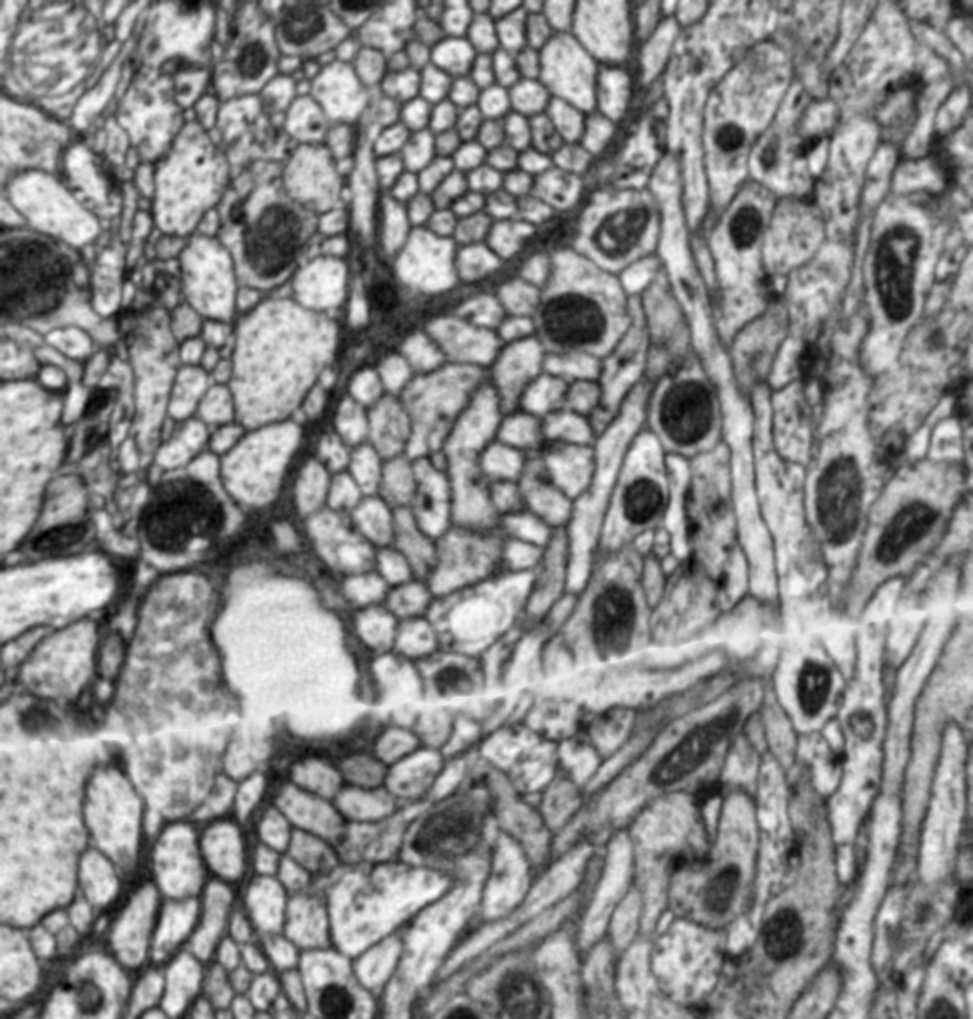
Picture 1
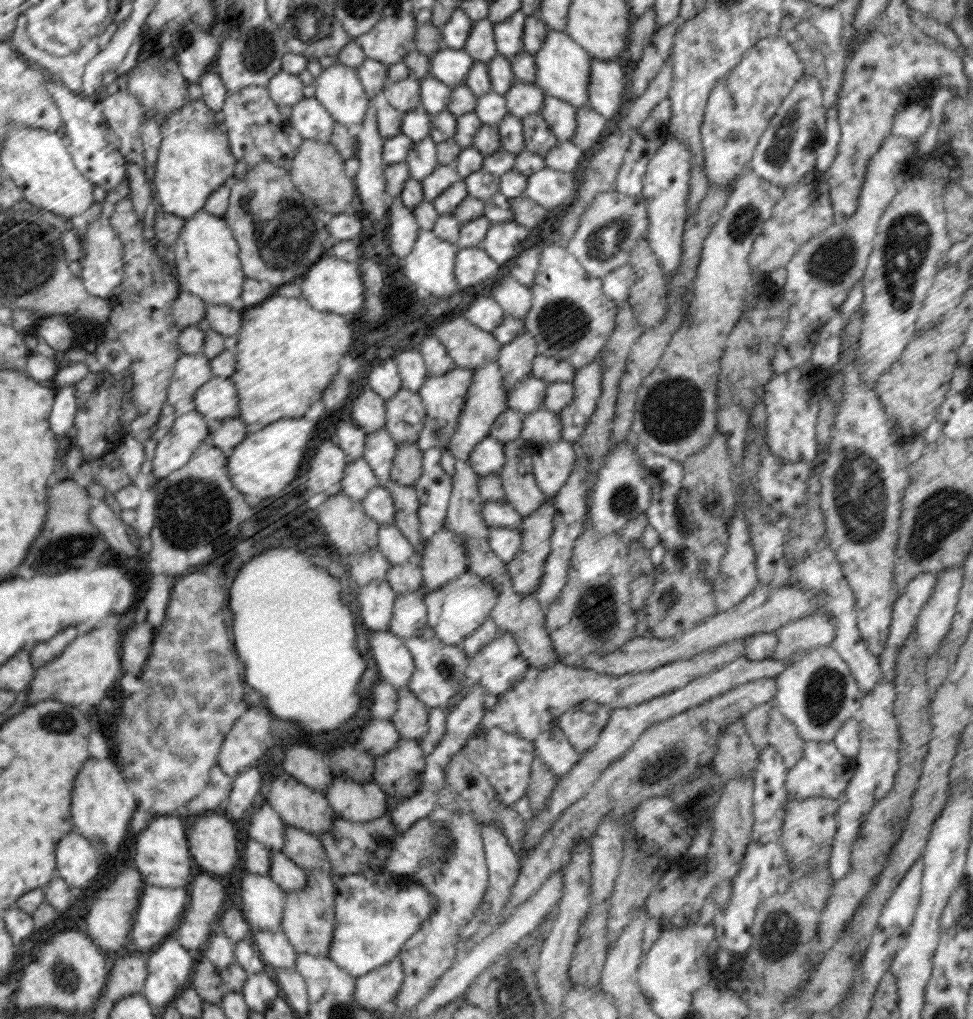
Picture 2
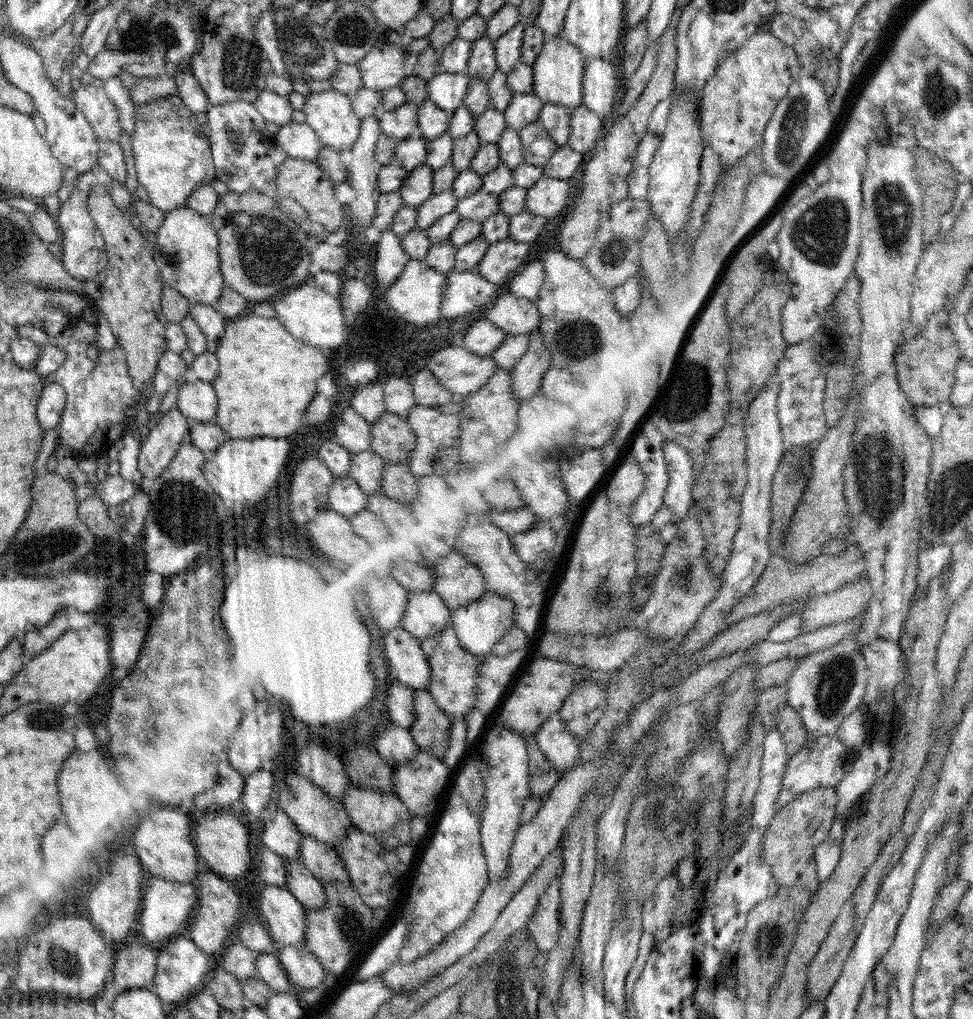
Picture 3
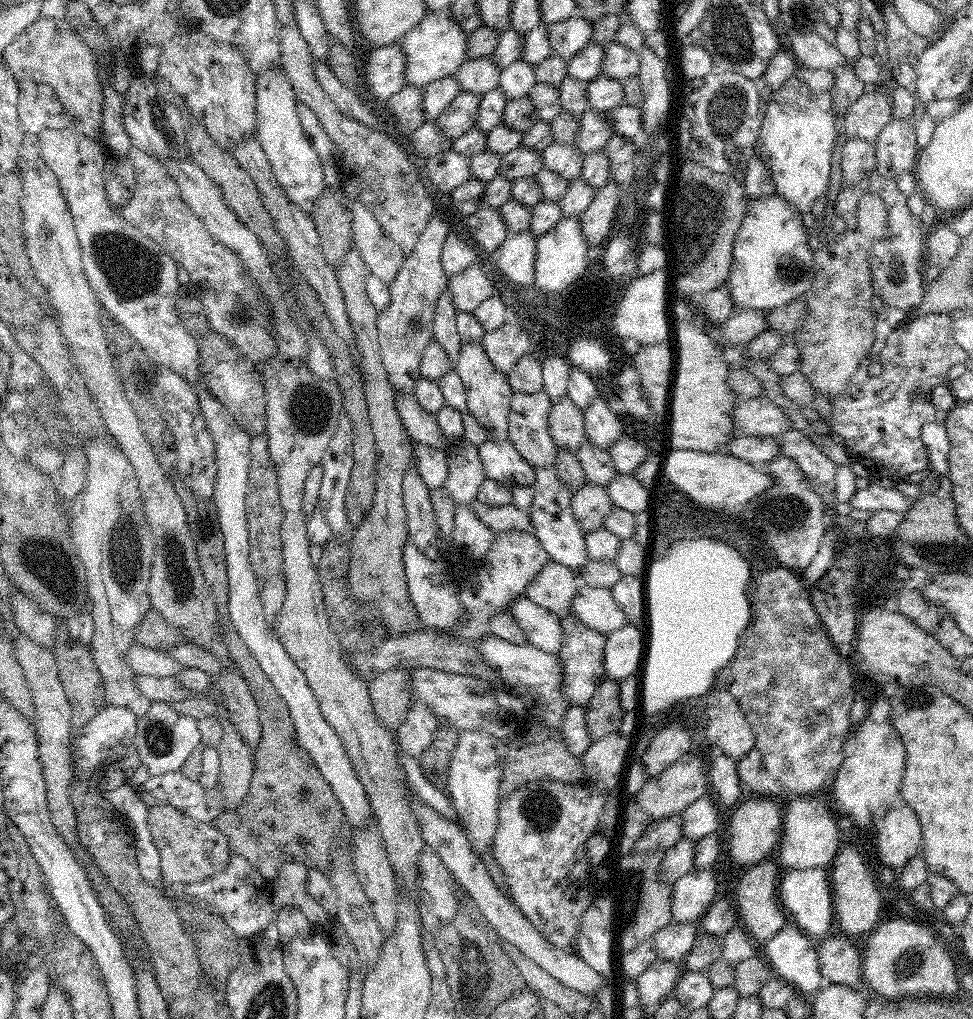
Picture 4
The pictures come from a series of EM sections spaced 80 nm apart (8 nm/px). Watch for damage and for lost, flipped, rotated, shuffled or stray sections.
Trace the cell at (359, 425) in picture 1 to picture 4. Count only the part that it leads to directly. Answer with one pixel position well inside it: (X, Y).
(601, 428)

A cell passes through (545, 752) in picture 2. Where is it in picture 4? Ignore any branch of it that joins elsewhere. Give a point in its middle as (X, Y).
(415, 735)

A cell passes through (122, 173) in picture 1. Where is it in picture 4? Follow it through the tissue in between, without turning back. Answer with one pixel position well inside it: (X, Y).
(864, 119)

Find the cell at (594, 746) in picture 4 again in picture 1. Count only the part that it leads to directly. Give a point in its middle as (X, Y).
(410, 776)

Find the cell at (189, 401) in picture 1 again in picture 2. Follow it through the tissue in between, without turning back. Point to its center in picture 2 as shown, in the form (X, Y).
(191, 372)

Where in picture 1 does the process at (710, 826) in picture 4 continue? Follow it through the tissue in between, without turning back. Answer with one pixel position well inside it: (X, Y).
(273, 829)

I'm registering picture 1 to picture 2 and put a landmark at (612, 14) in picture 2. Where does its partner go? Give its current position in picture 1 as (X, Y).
(608, 12)

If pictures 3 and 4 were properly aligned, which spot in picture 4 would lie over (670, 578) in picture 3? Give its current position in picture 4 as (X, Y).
(307, 604)

